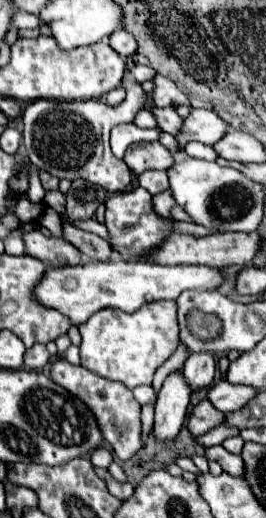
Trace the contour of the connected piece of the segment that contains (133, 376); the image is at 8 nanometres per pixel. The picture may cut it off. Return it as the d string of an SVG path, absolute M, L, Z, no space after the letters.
M175 301L147 303L145 309L135 313L123 313L119 309L101 309L79 327L81 341L81 365L89 371L123 383L127 389L139 385L151 385L155 371L175 353L177 341L175 327Z

